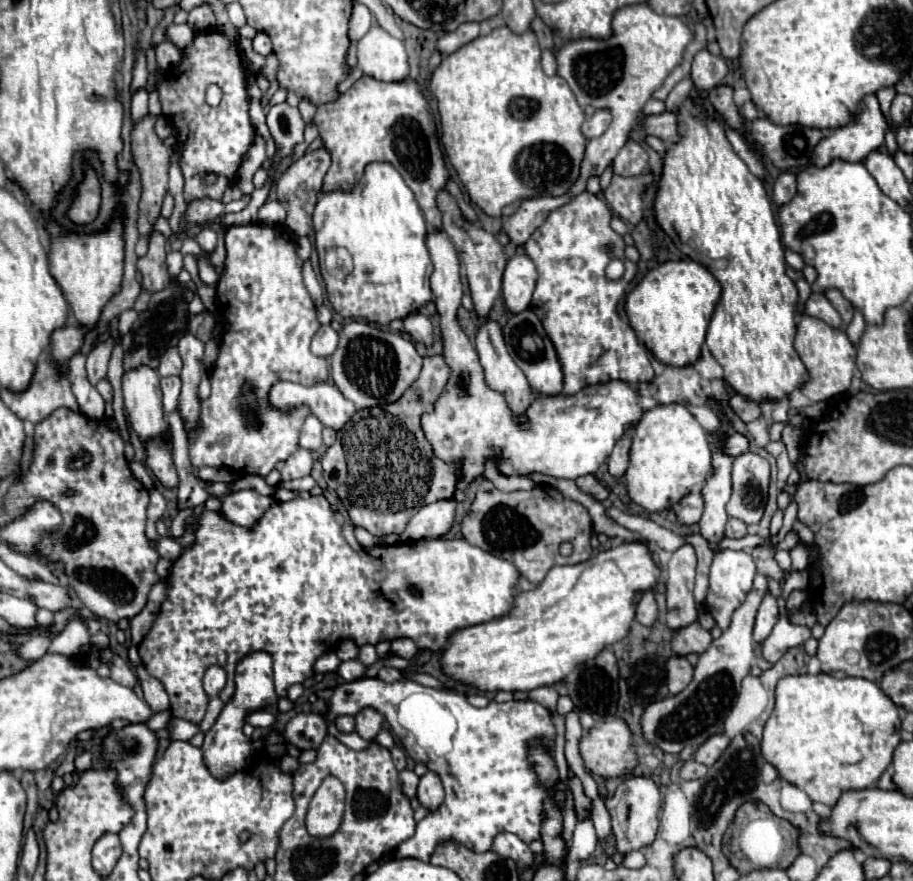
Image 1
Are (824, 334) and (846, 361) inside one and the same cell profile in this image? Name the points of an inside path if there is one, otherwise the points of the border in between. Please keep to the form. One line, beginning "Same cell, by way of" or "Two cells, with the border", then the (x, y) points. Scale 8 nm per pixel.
Same cell, by way of (833, 363)

